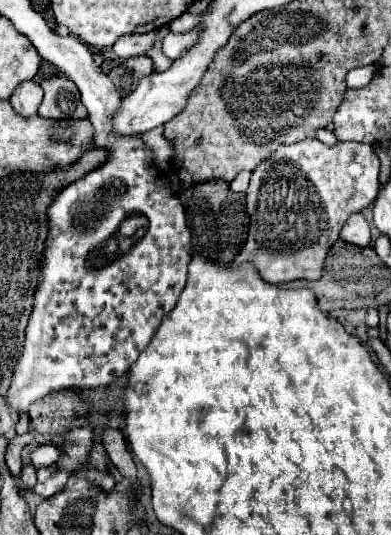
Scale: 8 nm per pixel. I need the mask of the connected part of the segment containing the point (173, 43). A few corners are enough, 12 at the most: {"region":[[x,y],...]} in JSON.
{"region":[[200,28],[182,34],[170,32],[162,40],[162,52],[172,60],[196,46]]}

